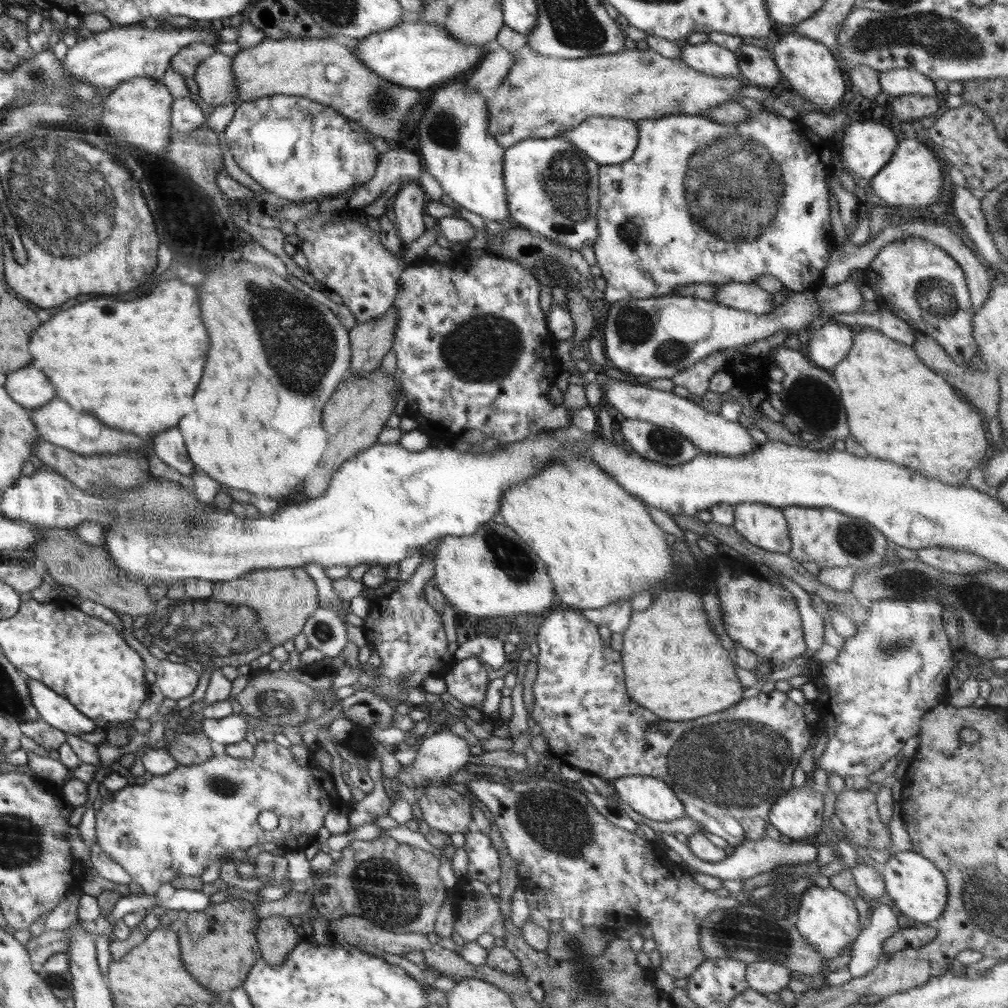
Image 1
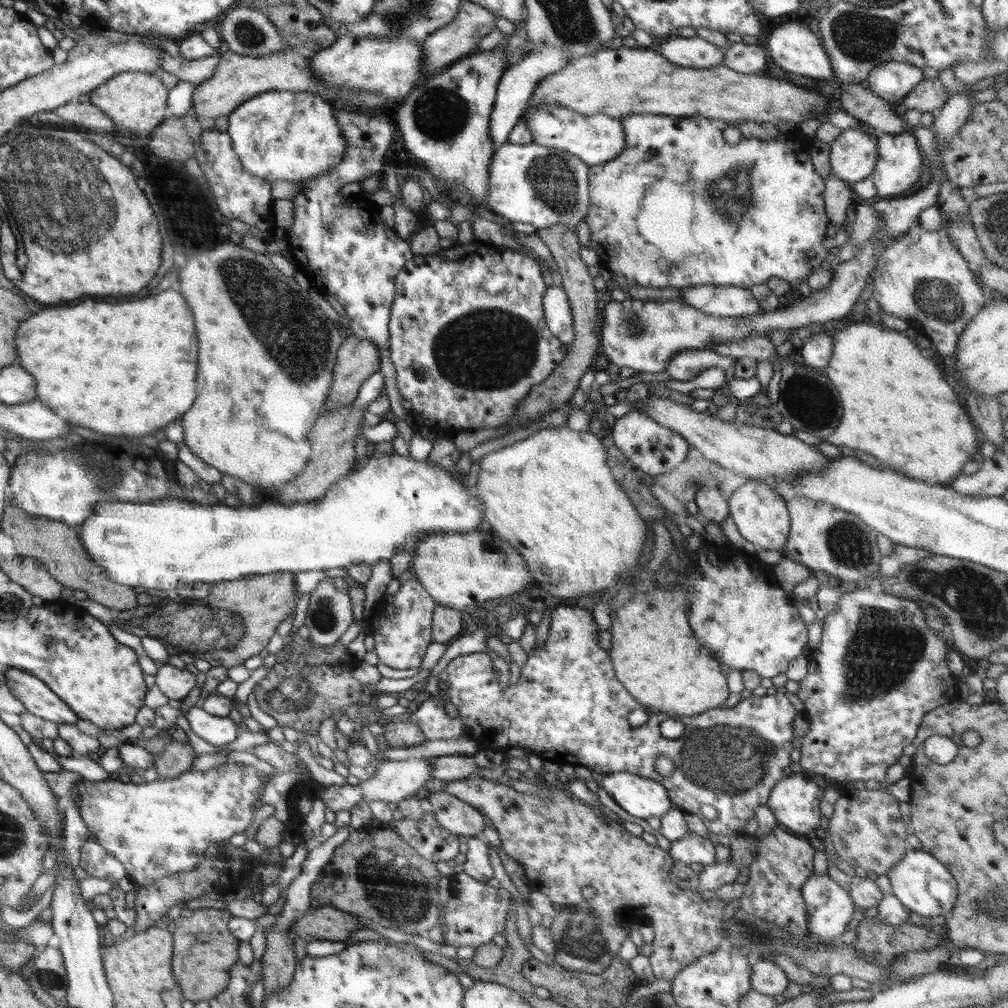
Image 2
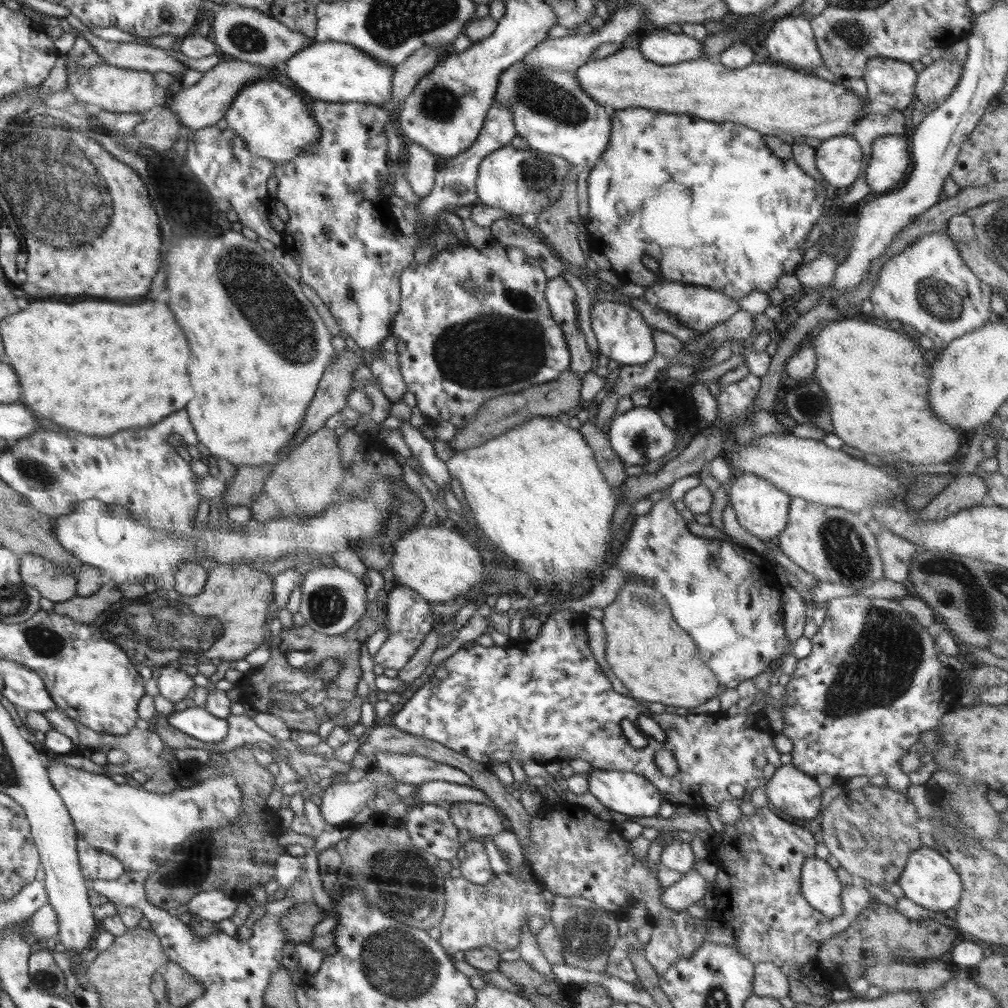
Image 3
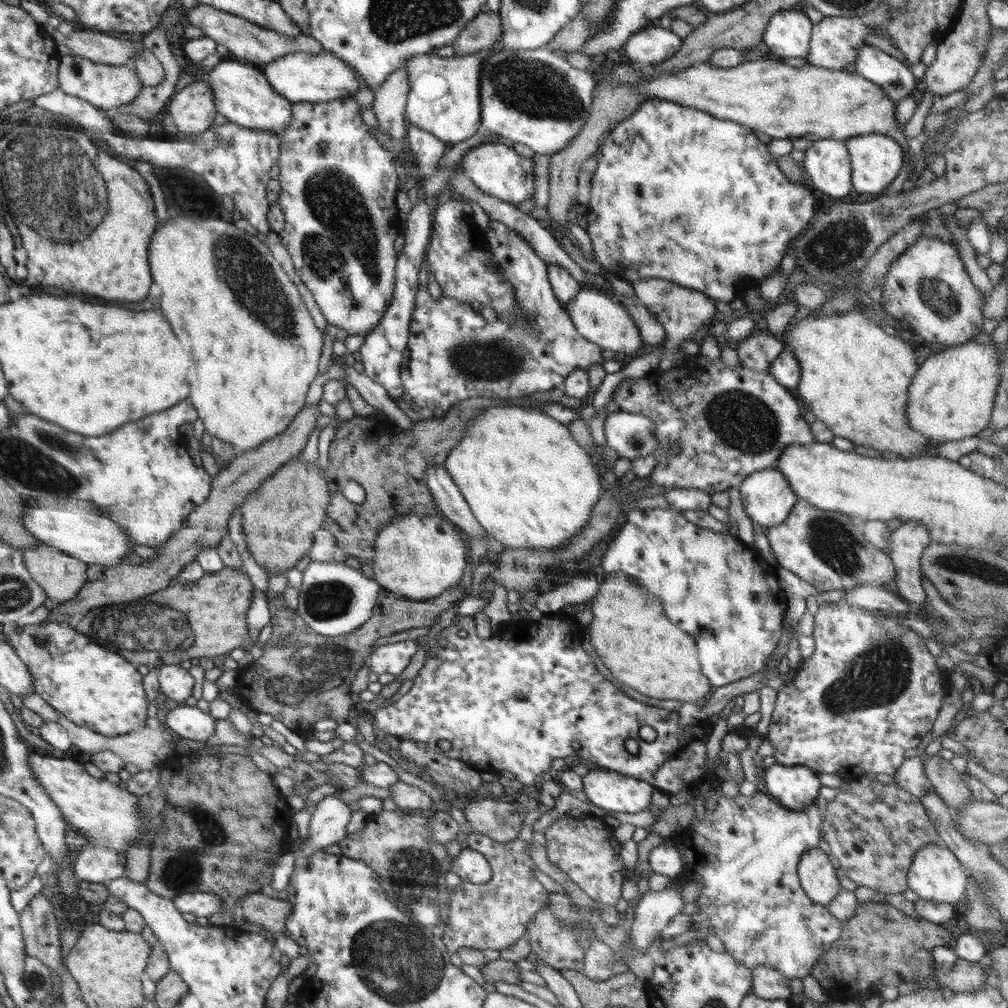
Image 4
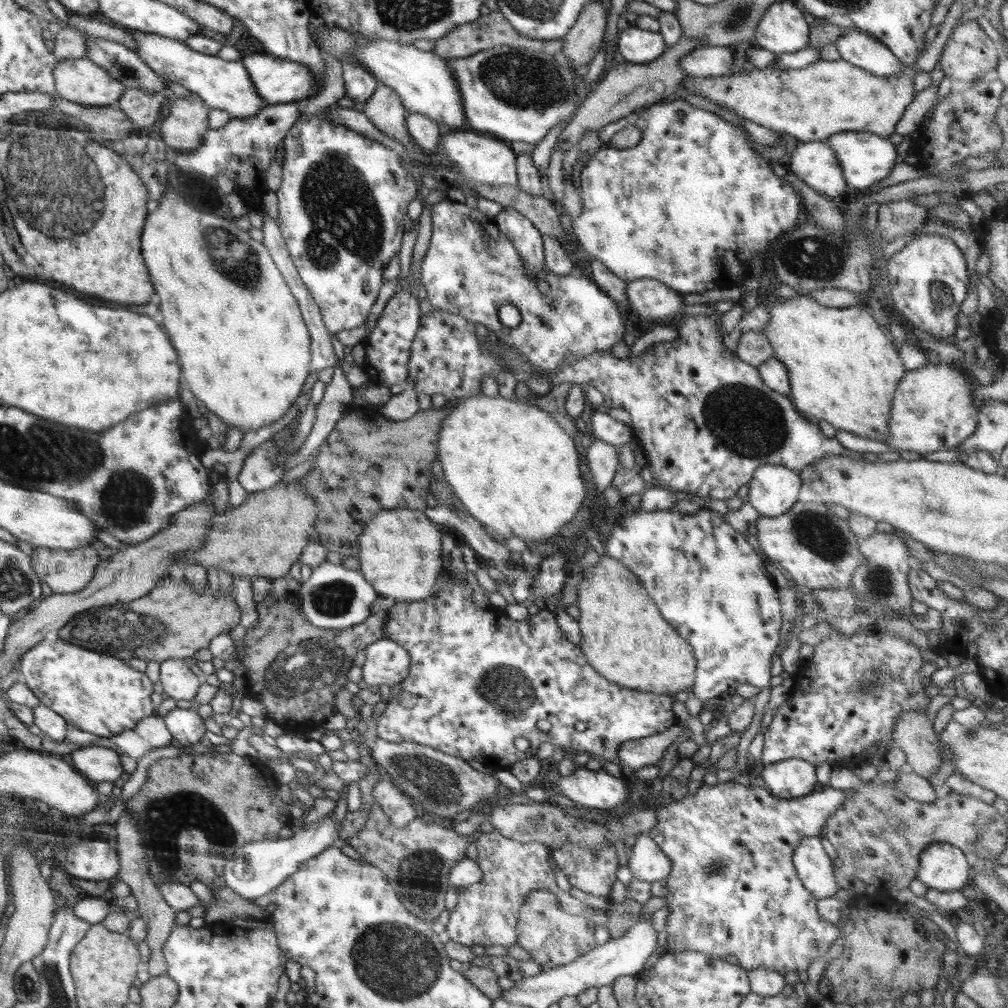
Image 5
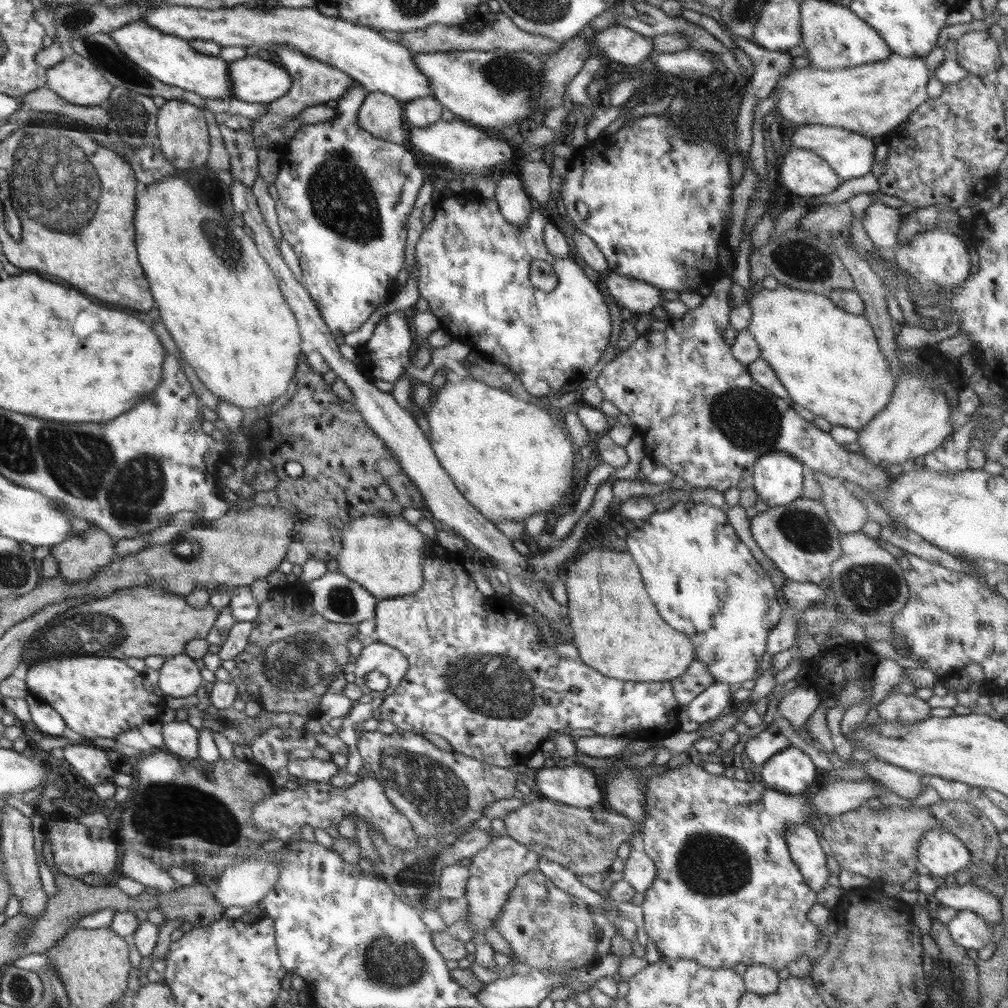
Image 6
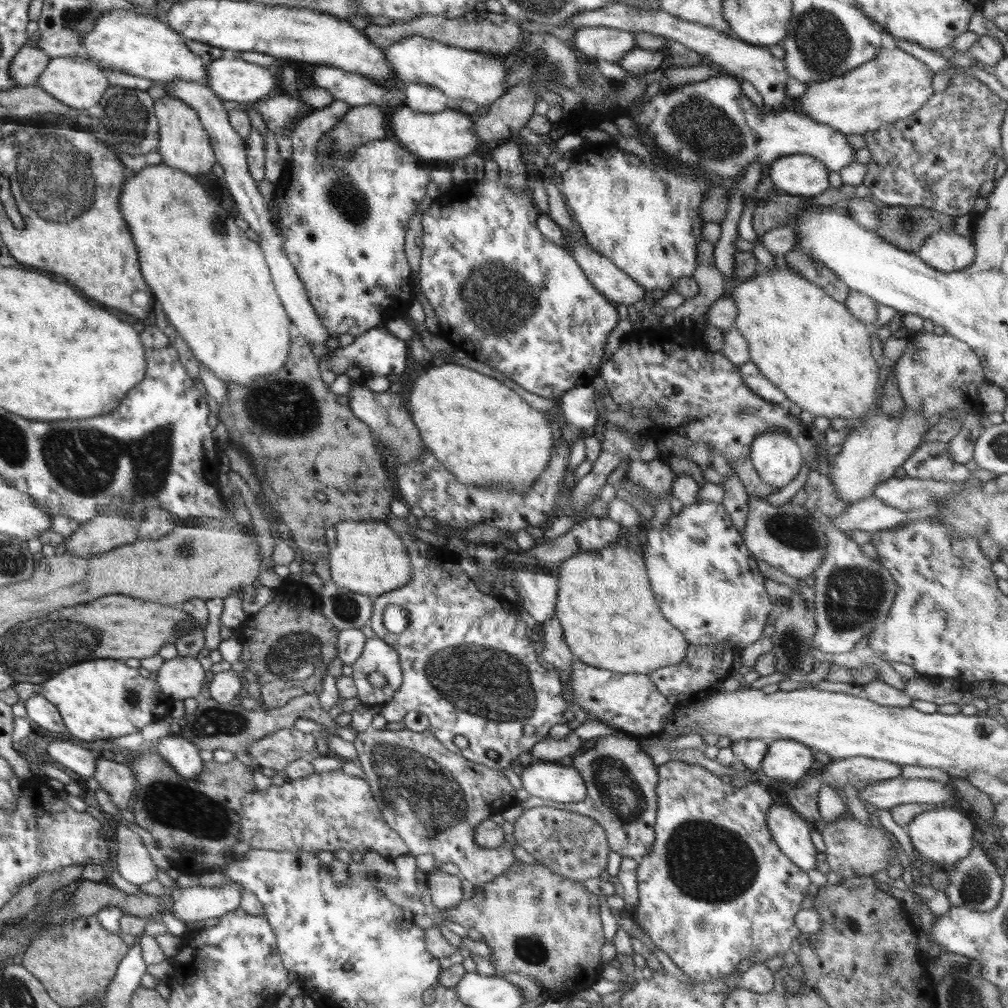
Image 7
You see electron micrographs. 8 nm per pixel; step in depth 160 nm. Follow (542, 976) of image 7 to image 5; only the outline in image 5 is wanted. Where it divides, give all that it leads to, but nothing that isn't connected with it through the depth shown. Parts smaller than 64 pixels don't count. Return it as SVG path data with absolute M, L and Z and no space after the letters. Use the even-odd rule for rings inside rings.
M540 889L529 892L526 895L526 902L520 907L517 924L515 932L518 938L516 944L528 951L530 958L537 962L542 970L570 964L597 946L594 940L596 926L588 920L587 916L576 917L562 911L559 898L551 890Z

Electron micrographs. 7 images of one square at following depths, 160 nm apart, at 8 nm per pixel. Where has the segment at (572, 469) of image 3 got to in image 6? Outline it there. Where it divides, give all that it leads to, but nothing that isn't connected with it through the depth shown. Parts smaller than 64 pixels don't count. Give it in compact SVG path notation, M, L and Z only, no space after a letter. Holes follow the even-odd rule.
M464 378L464 380L451 379L446 382L442 389L434 390L432 400L427 409L428 426L430 426L430 445L434 450L436 458L440 462L441 467L450 475L454 481L456 488L462 493L462 496L474 507L476 507L480 514L483 514L489 521L494 524L502 520L514 520L514 522L521 521L526 516L531 516L534 513L544 511L546 514L554 513L553 510L562 504L566 498L566 494L571 492L570 482L572 480L572 469L574 467L574 450L572 443L566 438L566 434L561 429L561 424L554 420L551 414L540 408L538 405L515 398L500 390L500 388L492 388L487 386L484 382L479 382L475 379Z

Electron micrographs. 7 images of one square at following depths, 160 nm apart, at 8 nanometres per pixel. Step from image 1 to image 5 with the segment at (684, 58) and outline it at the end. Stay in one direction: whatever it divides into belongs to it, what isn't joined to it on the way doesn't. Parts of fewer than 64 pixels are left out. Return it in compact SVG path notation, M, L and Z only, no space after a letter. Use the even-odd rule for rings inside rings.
M624 26L617 37L618 52L626 62L642 64L658 58L664 49L664 37L659 32L640 27Z

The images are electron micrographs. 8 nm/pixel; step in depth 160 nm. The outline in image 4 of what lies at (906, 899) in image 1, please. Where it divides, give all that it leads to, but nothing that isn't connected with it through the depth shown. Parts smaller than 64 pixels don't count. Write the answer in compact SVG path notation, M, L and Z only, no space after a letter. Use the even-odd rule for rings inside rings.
M930 844L923 846L912 860L908 870L908 888L926 901L956 903L962 896L966 896L968 873L964 870L958 858L946 847Z

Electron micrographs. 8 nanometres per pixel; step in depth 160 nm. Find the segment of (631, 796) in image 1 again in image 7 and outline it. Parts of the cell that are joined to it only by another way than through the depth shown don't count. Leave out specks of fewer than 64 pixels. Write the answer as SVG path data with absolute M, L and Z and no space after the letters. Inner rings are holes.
M533 761L519 777L530 795L556 803L582 802L588 794L580 773L557 762Z

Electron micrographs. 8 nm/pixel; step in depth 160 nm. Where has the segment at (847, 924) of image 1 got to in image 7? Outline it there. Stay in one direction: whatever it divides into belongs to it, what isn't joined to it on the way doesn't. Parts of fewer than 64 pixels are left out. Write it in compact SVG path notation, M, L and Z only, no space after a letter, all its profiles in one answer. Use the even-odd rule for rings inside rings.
M777 802L766 814L766 825L782 854L804 872L816 870L818 851L811 841L812 830L806 820Z

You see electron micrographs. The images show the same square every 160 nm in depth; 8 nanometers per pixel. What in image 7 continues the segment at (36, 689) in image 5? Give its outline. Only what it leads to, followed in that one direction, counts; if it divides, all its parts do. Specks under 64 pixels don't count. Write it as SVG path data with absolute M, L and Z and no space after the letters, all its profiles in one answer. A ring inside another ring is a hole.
M117 659L82 661L40 684L41 695L59 710L68 724L69 736L85 741L106 740L138 733L142 726L158 722L169 714L172 699L161 691L153 675L143 675L130 662Z

